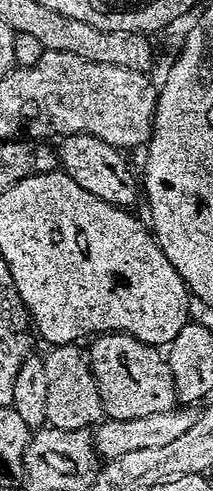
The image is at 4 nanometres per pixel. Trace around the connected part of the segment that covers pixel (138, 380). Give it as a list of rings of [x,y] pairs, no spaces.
[[[120,333],[102,334],[97,341],[93,359],[91,355],[91,370],[101,398],[101,410],[108,418],[147,417],[151,413],[172,411],[178,406],[169,360],[156,351],[158,348],[154,344]]]

